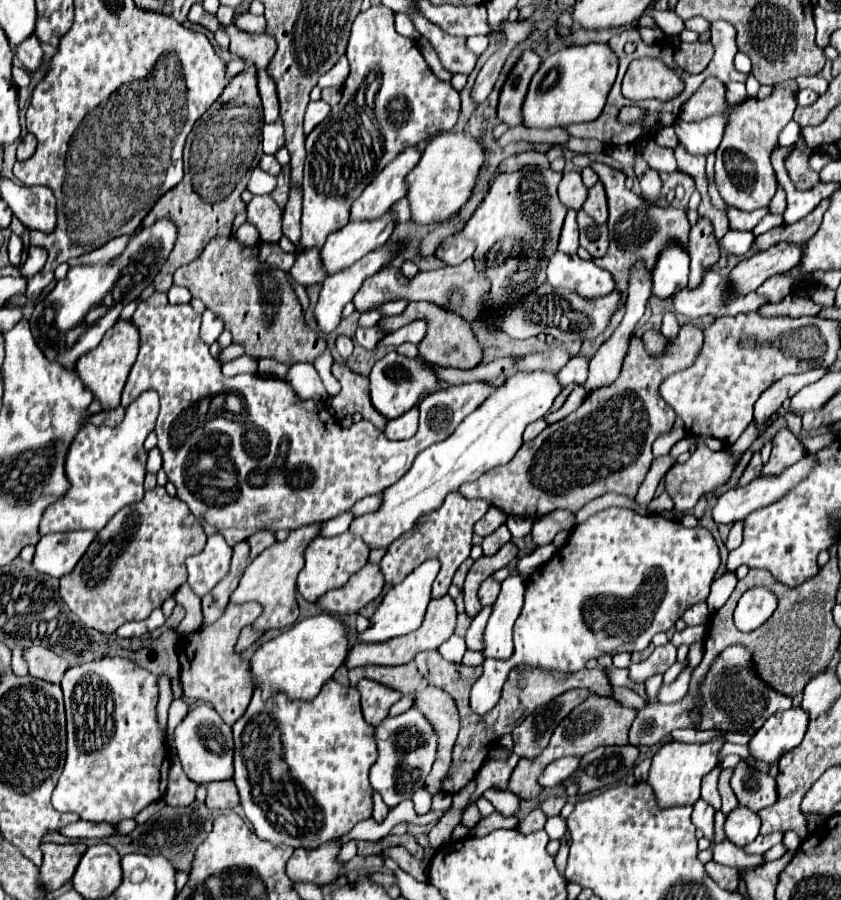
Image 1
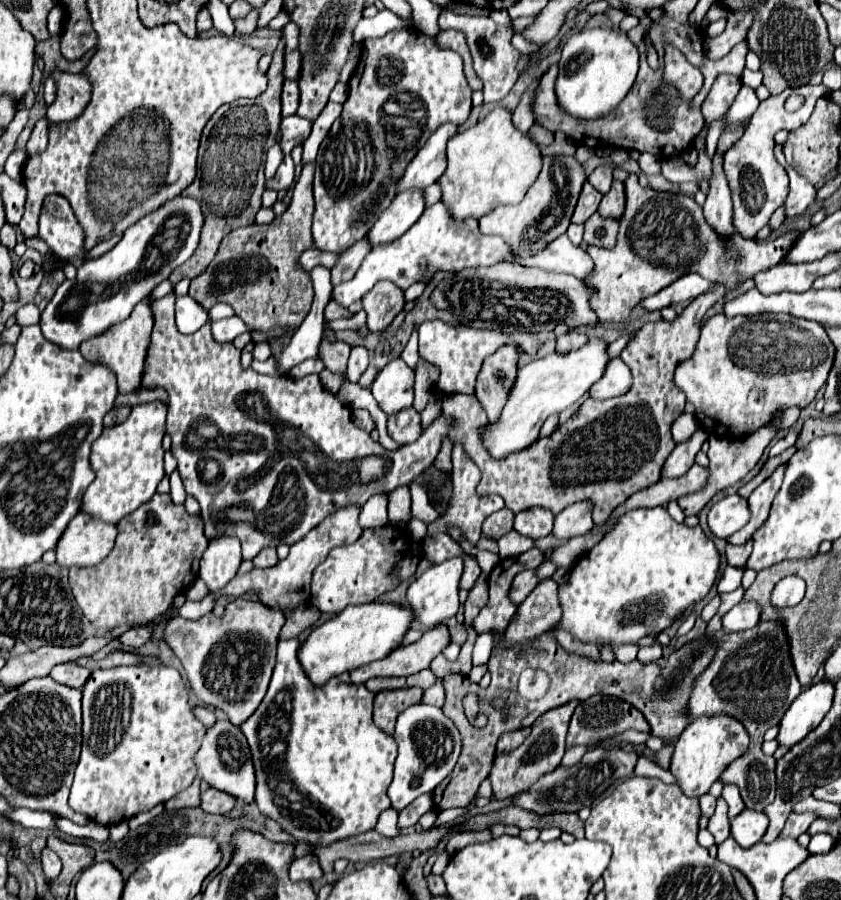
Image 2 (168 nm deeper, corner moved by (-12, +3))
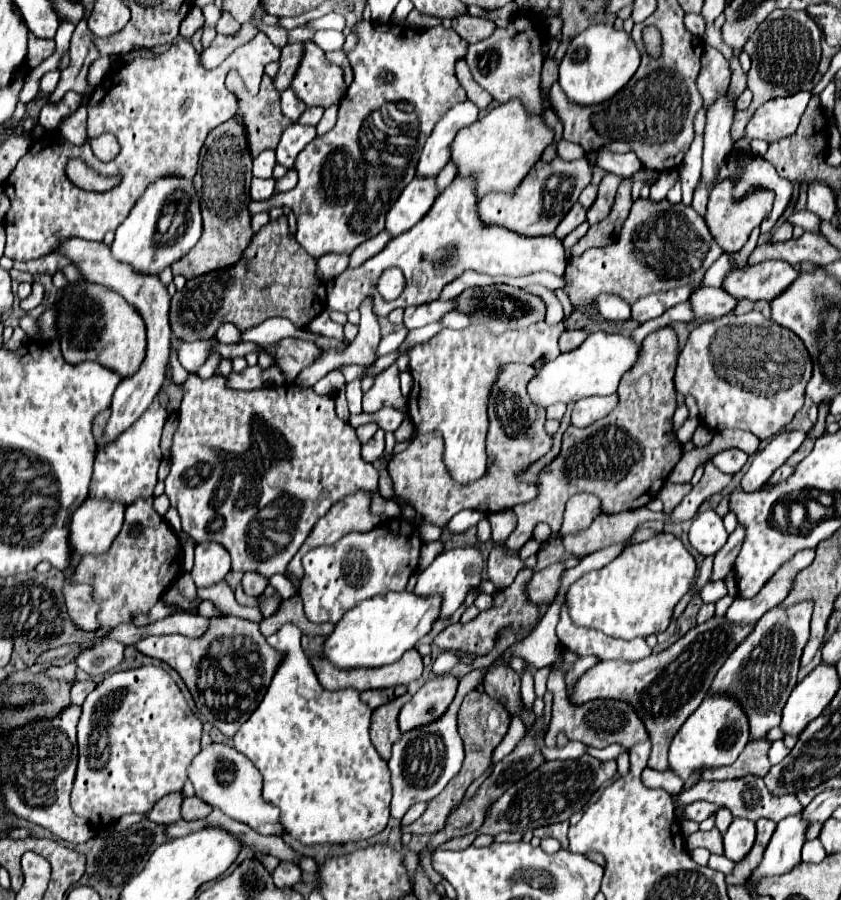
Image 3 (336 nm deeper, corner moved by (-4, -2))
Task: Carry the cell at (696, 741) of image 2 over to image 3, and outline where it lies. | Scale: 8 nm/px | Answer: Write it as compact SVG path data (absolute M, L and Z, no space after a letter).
M723 694L707 696L701 706L685 720L681 730L675 734L669 748L669 766L675 774L685 780L685 788L693 784L693 776L709 766L733 764L749 742L747 714L735 698L723 698Z

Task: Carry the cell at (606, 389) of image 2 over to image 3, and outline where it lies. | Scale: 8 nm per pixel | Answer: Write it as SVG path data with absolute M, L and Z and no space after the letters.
M617 394L611 396L589 396L585 400L575 402L573 412L571 412L571 422L573 426L589 426L591 422L597 422L599 418L607 416L609 410L617 406Z

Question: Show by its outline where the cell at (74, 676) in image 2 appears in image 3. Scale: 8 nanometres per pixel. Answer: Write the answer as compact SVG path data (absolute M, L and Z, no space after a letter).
M87 680L87 682L75 682L75 686L71 688L71 702L73 702L75 706L81 706L81 704L85 702L87 694L89 694L91 690L95 690L95 686L97 686L97 682L95 682L95 680Z

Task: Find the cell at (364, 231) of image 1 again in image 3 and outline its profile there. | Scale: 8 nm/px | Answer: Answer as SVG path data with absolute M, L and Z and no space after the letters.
M413 178L401 192L399 200L391 206L385 228L391 236L407 232L431 210L437 196L439 190L435 178Z

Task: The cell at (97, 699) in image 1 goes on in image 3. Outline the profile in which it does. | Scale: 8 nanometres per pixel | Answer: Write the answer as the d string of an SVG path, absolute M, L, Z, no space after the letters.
M141 666L107 676L85 700L77 726L79 766L71 792L71 806L77 816L91 822L95 830L115 824L125 814L147 814L163 796L181 792L187 768L199 754L203 726L189 710L173 678L159 666Z

